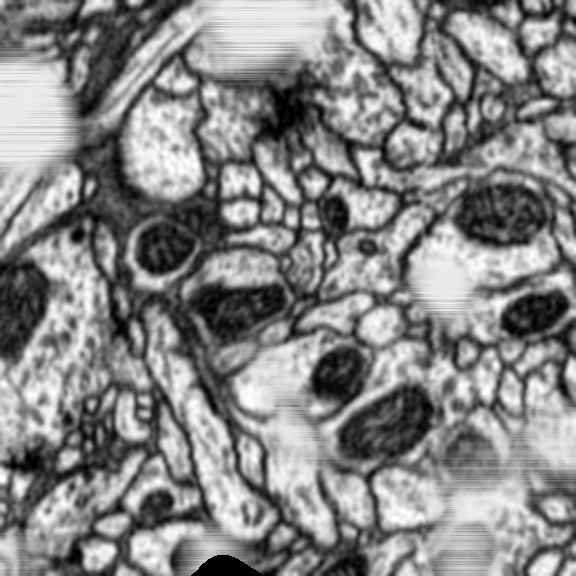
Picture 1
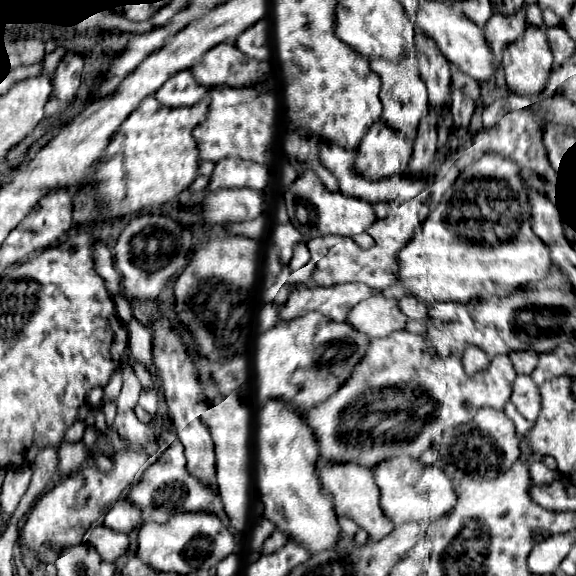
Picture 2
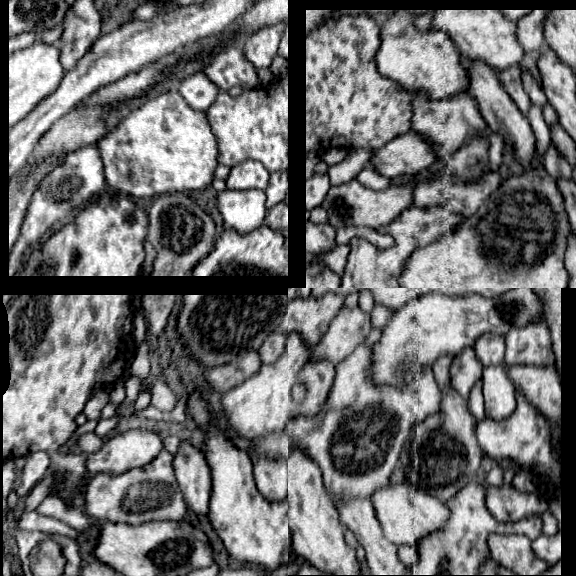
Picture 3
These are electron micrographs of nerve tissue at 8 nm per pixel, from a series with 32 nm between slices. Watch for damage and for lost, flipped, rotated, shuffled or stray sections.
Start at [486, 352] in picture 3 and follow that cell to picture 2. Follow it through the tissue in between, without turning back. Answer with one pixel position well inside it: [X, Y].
[525, 361]

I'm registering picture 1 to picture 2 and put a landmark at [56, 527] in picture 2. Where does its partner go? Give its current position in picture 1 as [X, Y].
[62, 518]

